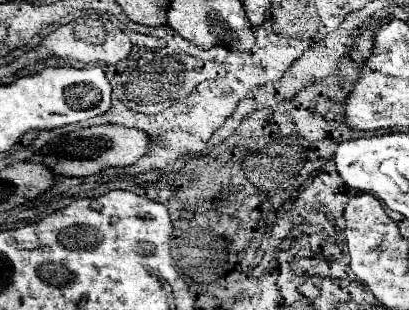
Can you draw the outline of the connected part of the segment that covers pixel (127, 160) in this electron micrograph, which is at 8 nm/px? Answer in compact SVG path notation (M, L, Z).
M101 124L91 128L81 128L77 132L69 132L69 136L61 136L53 140L39 152L39 162L55 170L59 176L91 176L99 174L111 166L131 166L141 156L147 154L149 134L139 128L129 128L121 124Z

